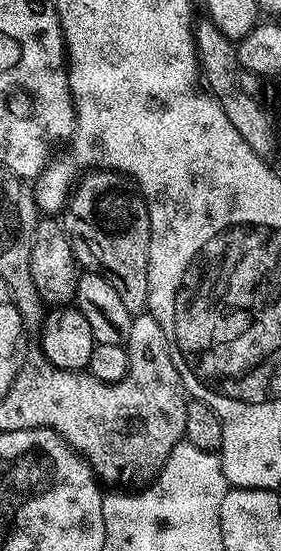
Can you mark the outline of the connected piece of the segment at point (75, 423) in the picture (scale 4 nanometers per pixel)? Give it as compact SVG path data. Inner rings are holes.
M145 311L134 316L127 348L129 370L119 383L104 385L99 379L90 377L88 372L61 369L57 373L49 373L49 387L41 401L41 427L54 429L89 462L94 474L106 486L113 485L109 487L129 487L132 481L145 483L156 477L173 448L182 444L187 423L189 401L185 384L169 354L167 335L163 335L163 327L159 327L152 313Z

